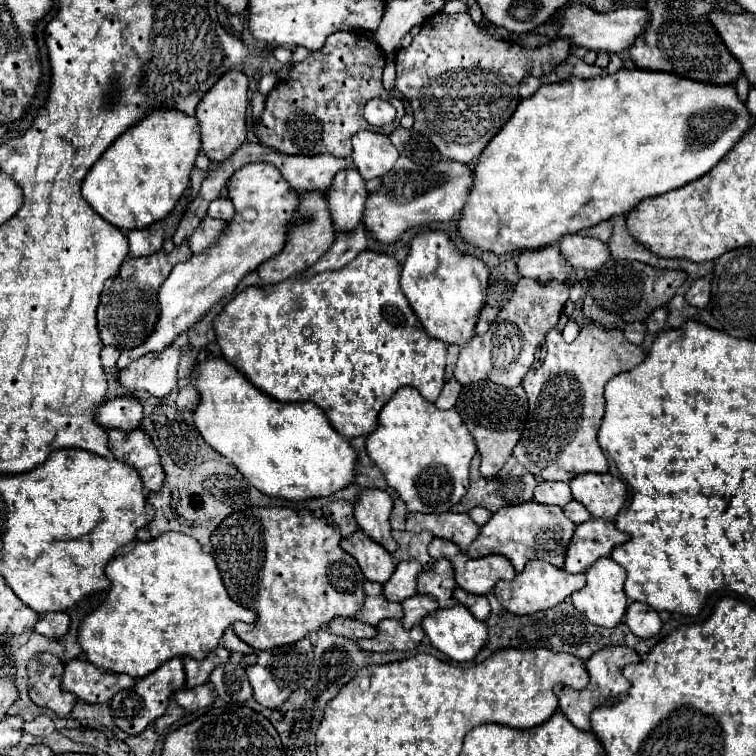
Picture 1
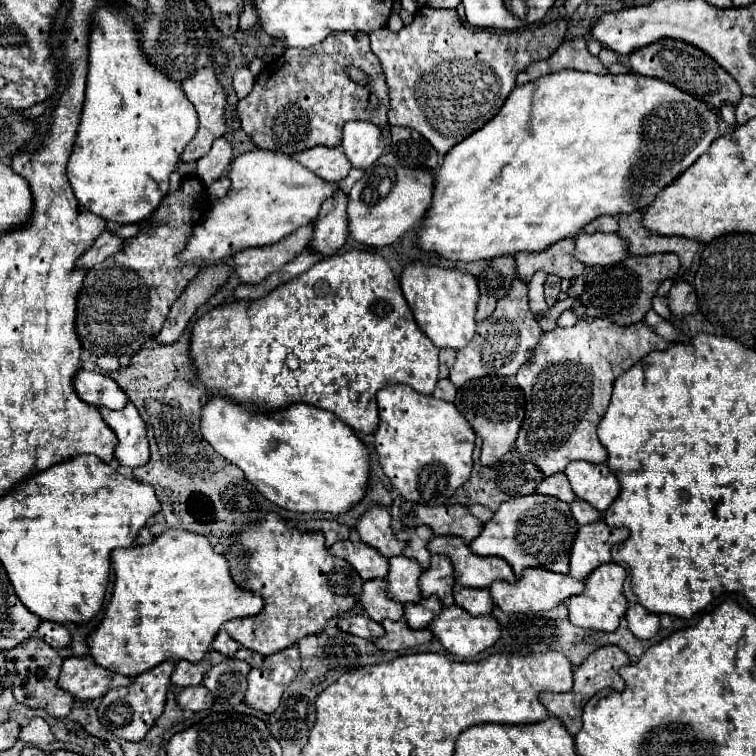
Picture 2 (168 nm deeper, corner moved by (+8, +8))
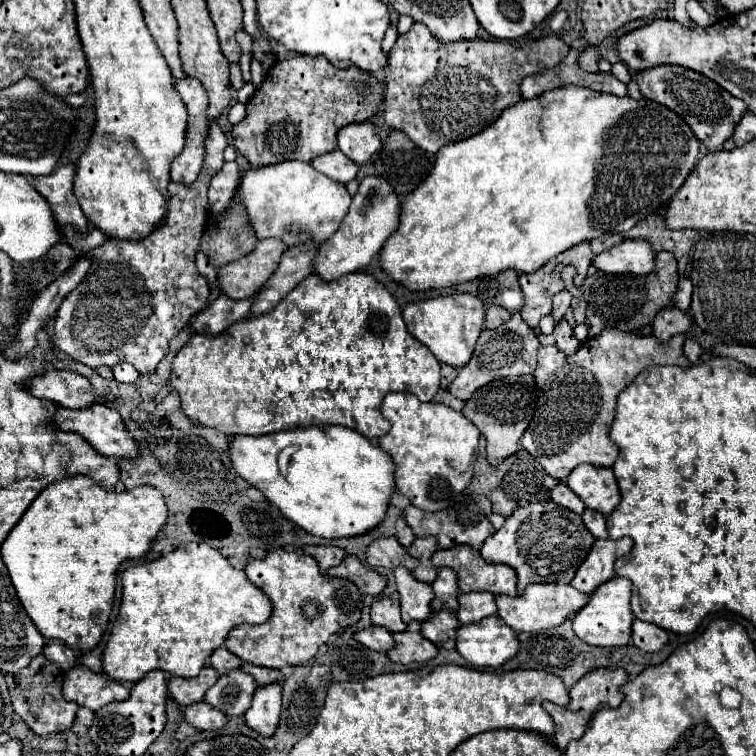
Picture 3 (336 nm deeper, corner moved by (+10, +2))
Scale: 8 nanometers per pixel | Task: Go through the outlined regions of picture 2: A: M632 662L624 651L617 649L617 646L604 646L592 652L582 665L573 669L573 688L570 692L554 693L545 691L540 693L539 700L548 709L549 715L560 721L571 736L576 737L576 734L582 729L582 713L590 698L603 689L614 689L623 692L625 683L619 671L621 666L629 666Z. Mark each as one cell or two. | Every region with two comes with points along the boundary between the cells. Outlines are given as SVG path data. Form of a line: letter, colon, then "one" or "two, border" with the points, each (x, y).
A: one

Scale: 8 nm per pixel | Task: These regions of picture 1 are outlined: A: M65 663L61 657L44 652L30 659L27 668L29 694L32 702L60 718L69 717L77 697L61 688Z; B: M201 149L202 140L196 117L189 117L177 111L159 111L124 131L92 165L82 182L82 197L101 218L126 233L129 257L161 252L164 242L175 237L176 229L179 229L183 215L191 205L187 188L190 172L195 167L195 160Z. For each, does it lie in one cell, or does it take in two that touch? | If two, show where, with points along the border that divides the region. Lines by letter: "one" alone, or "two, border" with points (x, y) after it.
A: one
B: two, border (186, 190), (164, 219), (131, 229), (126, 234)

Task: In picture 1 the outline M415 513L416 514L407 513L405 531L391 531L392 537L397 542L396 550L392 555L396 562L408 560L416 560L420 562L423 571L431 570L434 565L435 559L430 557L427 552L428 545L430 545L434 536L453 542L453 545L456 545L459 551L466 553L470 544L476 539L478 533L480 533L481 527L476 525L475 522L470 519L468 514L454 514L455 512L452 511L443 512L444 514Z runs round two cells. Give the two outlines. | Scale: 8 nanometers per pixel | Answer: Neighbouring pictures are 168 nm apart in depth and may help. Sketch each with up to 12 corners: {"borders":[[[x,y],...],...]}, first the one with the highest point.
{"borders":[[[407,513],[405,531],[430,531],[464,553],[480,533],[468,514]],[[393,530],[397,542],[392,554],[396,562],[416,560],[423,571],[435,559],[427,548],[432,532]]]}

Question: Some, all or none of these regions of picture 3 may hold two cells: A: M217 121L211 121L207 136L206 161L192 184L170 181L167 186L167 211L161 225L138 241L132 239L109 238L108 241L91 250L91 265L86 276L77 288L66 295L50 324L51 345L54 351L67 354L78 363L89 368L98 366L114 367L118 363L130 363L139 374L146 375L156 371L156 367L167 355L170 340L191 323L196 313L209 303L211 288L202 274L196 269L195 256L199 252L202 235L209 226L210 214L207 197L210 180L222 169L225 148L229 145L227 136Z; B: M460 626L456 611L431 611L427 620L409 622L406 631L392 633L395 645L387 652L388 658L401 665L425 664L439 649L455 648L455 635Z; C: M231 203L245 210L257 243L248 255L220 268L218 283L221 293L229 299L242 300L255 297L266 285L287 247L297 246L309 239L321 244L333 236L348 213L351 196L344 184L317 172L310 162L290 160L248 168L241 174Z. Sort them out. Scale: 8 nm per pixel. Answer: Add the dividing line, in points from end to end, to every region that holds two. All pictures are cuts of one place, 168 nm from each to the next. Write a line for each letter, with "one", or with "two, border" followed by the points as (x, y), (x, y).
A: one
B: two, border (421, 623), (419, 632), (438, 649)
C: two, border (257, 240), (270, 237), (279, 238), (287, 246)

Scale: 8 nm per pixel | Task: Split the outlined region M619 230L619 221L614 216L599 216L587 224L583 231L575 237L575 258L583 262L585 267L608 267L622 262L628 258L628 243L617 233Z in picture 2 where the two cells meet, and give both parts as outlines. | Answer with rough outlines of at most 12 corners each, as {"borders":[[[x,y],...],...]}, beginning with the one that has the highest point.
{"borders":[[[599,216],[587,224],[586,233],[617,233],[619,221],[614,216]],[[618,233],[575,237],[575,258],[585,267],[626,260],[628,243]]]}

